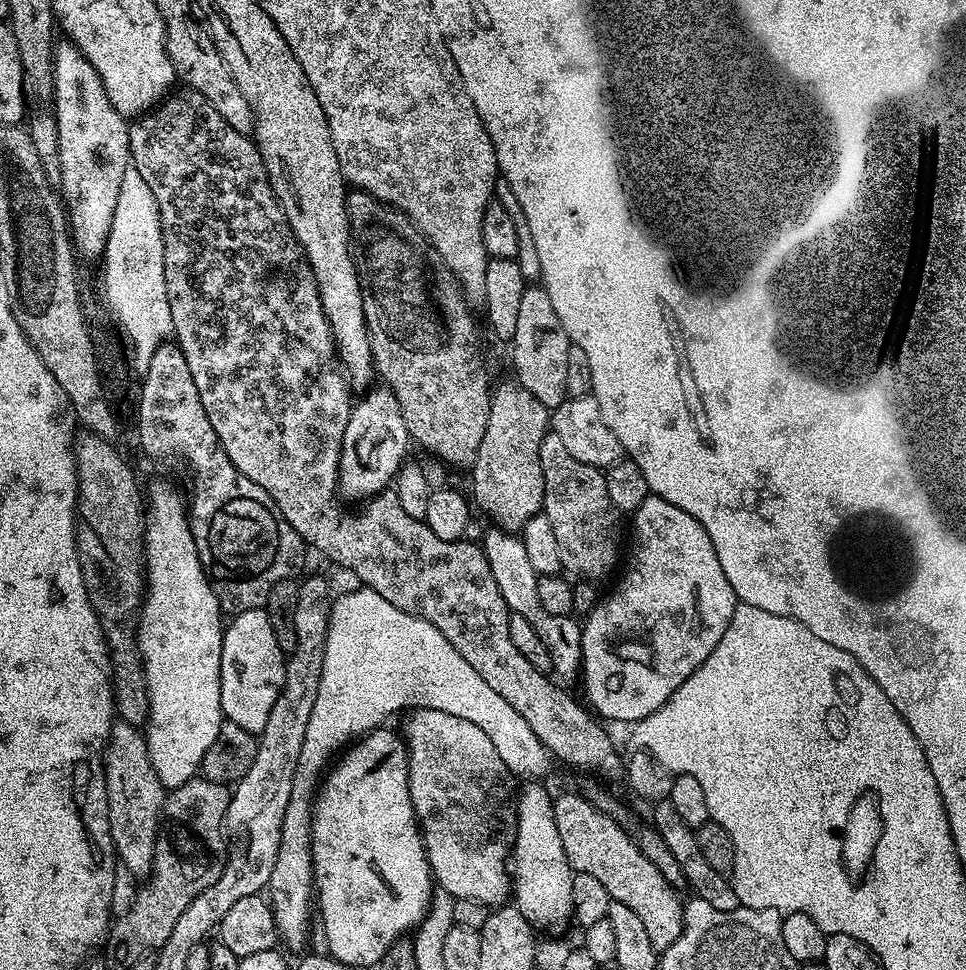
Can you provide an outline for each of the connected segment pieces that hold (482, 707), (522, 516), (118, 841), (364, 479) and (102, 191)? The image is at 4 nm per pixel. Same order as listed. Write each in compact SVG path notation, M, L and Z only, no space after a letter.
M363 586L337 595L328 609L322 682L306 726L306 742L302 742L302 758L298 758L290 802L286 802L286 815L282 818L282 839L278 841L278 855L266 889L278 940L285 953L303 953L310 944L308 902L314 898L312 805L324 759L346 740L381 727L391 712L403 713L413 708L446 710L446 714L466 718L466 722L474 722L474 726L486 730L513 777L544 778L540 776L548 772L550 753L538 742L538 734L530 730L526 718L502 694L486 686L478 670L442 638L433 624L398 610L382 594Z
M515 382L492 388L490 422L486 422L482 446L478 446L478 454L470 469L470 496L479 511L481 508L488 512L495 527L516 534L524 529L530 518L541 515L544 506L544 475L540 444L549 431L550 409L542 406L542 402L538 402L530 390Z
M113 723L108 744L104 747L104 781L108 799L108 821L116 859L134 878L147 878L152 873L156 832L164 811L166 789L154 774L148 742L143 731L133 724Z
M369 387L364 396L352 405L352 413L346 422L340 455L340 482L338 492L345 501L367 502L379 492L385 491L395 481L401 464L405 463L410 445L406 422L398 406L398 398L388 387Z
M61 39L60 44L57 43L52 50L52 77L54 78L54 98L56 99L56 117L58 118L58 146L60 147L60 174L61 180L59 187L64 188L62 191L62 200L66 205L66 215L70 223L70 235L78 249L79 255L103 257L104 243L110 234L110 222L114 222L114 202L118 202L118 190L122 186L122 174L126 174L126 170L130 167L130 157L128 154L128 129L129 121L118 114L118 110L114 110L114 106L110 102L110 98L106 98L106 90L102 86L102 78L98 78L98 74L94 70L94 66L90 66L90 62L86 62L86 58L78 50L78 46L73 44L71 40Z

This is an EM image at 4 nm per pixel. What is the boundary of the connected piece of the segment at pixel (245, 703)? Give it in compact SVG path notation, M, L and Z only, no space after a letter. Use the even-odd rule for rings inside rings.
M267 607L254 610L242 610L227 621L222 638L222 658L220 659L220 715L224 720L234 722L242 730L258 734L270 718L270 709L278 702L278 694L284 685L284 662L286 653L278 646L274 638L274 629L270 626Z

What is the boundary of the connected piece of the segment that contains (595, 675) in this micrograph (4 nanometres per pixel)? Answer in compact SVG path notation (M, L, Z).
M649 495L642 506L631 517L632 520L632 553L628 556L628 565L624 568L624 573L620 576L620 581L612 588L609 596L601 595L596 601L594 610L589 616L583 617L580 633L582 634L582 685L584 684L584 696L587 707L591 709L597 717L608 720L629 720L635 722L654 714L667 700L710 658L714 646L722 642L722 634L726 634L726 626L730 626L730 618L734 614L738 603L734 590L730 582L726 582L726 574L722 571L722 562L718 562L718 554L714 550L714 542L710 542L710 534L686 510L666 502L660 496Z

